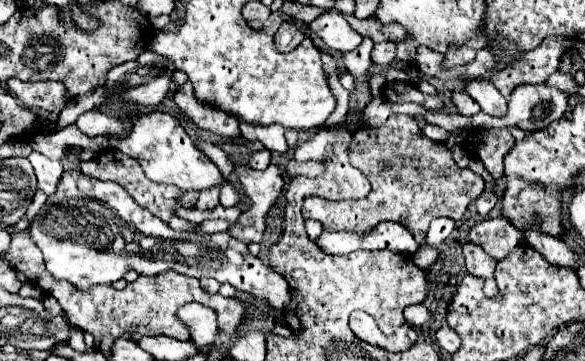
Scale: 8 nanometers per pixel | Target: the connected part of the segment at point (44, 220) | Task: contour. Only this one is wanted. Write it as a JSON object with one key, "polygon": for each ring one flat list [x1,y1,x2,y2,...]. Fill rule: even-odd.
{"polygon":[[76,170,62,174,56,192,48,196,28,232,44,254,46,270,80,290,96,284,112,284,130,270,138,274,176,270,184,276,208,276,228,282,236,290,254,294,260,303,278,312,284,312,290,300,288,282,258,256,252,256,248,246,234,240,228,232,206,236,176,232,146,208,140,208,118,184,102,182]]}

